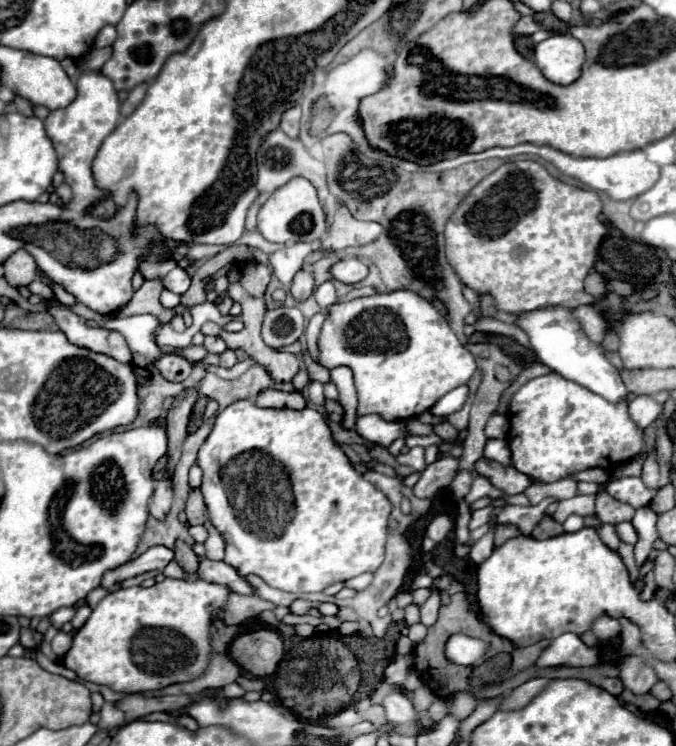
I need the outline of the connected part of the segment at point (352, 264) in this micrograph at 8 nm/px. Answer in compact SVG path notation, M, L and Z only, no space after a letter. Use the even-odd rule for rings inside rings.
M346 257L346 259L336 261L330 267L330 275L336 281L354 285L354 283L362 281L368 275L368 265L366 265L366 261L360 261L358 257Z

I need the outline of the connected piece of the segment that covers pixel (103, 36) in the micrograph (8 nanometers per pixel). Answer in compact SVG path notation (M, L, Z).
M108 25L108 27L104 27L104 29L98 33L94 47L96 47L96 49L108 47L108 45L112 45L112 41L114 41L114 39L116 39L116 29L114 29L112 25Z

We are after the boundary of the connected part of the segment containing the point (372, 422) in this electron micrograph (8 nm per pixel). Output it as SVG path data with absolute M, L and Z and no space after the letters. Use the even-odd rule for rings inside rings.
M364 415L356 421L356 431L370 443L390 447L398 437L408 437L406 421L388 421L380 415Z

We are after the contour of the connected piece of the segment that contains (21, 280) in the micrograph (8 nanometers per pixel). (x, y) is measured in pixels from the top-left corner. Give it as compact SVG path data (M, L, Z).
M16 251L10 259L4 261L4 279L12 287L28 287L38 279L38 267L28 251Z

